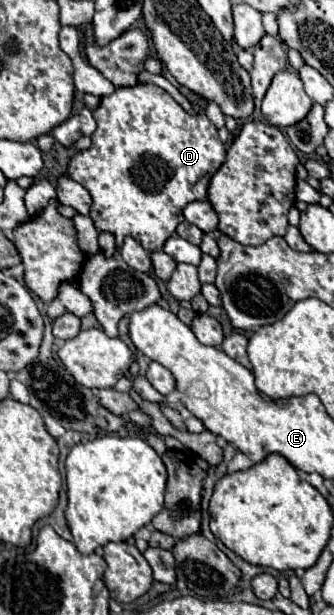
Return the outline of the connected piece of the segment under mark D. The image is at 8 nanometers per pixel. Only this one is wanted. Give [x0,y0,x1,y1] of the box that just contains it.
[66,84,226,252]

